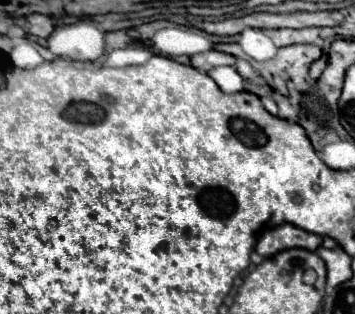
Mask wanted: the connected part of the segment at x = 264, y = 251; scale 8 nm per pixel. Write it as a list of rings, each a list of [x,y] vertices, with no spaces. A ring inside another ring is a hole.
[[[282,223],[272,229],[268,229],[256,243],[256,253],[262,257],[272,257],[278,251],[302,247],[308,251],[316,251],[322,243],[320,235],[314,235],[310,231],[304,231],[292,223]]]

